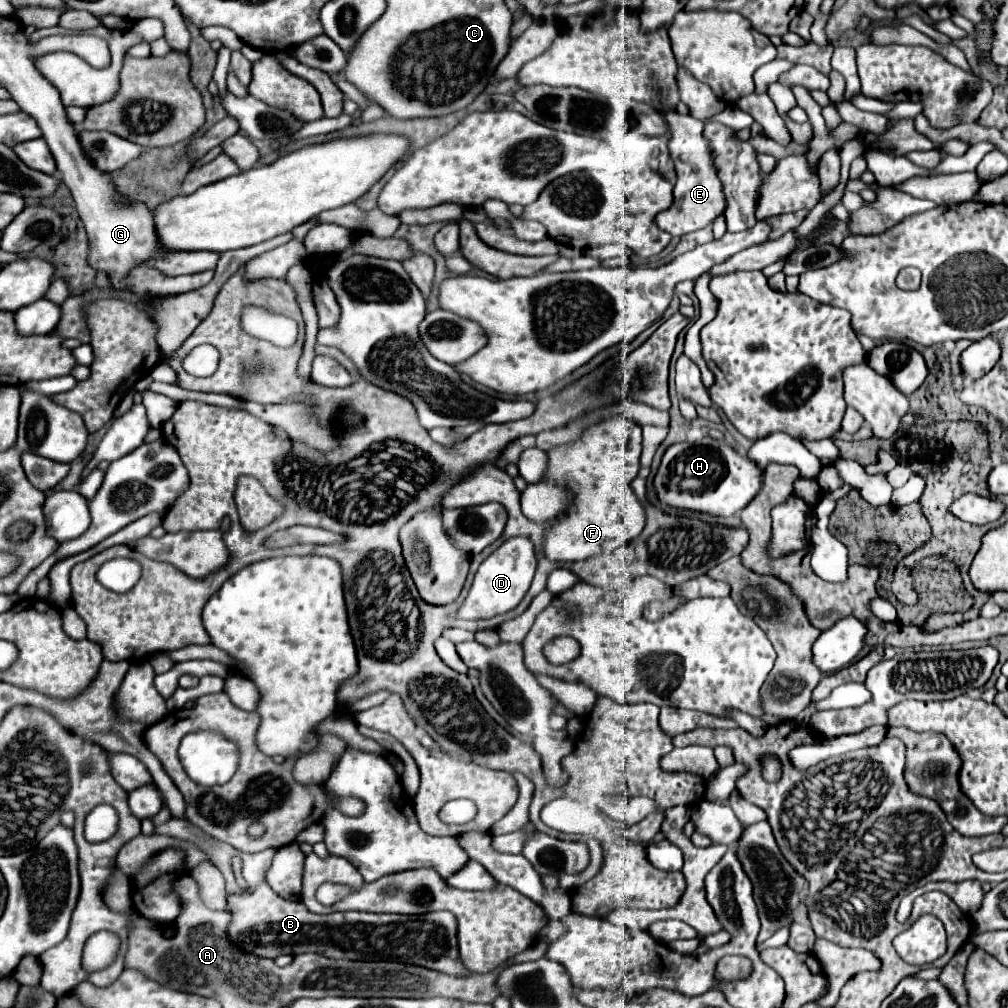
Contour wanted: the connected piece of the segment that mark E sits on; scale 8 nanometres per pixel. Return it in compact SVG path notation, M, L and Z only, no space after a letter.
M662 112L662 114L666 116L672 130L668 138L668 148L676 168L676 184L674 184L674 204L656 216L656 224L678 238L682 234L712 224L726 210L726 196L718 180L718 170L712 160L712 150L706 138L702 136L704 124L700 120L694 120L690 114L688 116L680 116L676 112Z

